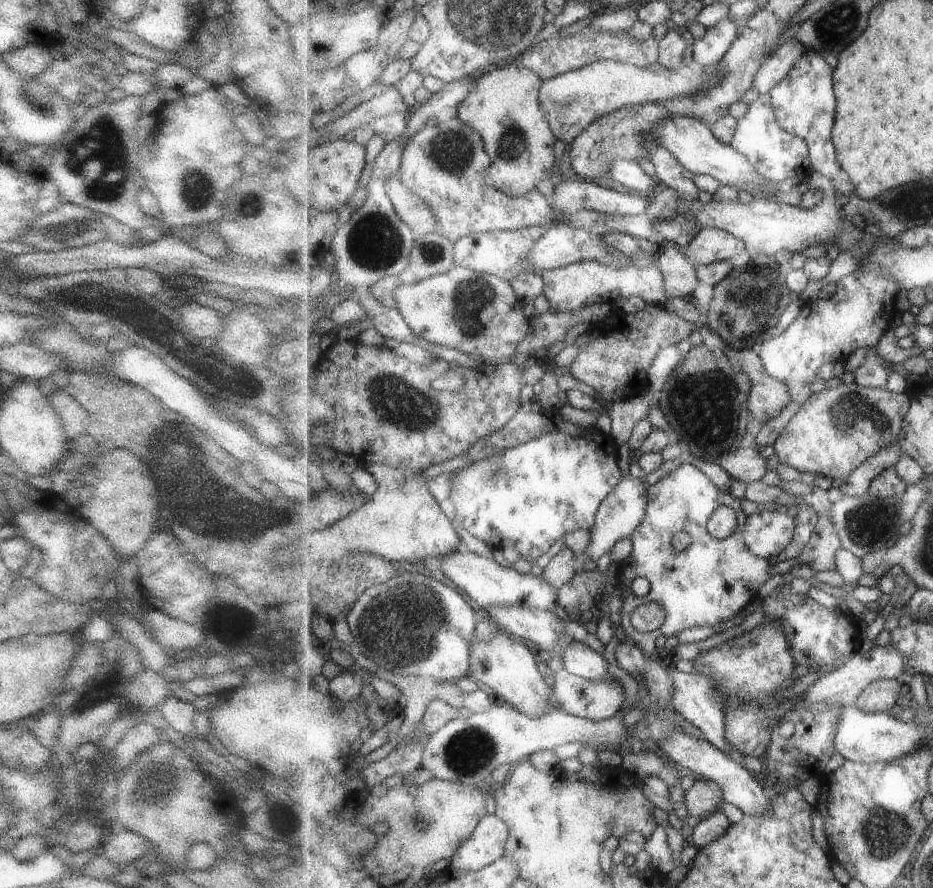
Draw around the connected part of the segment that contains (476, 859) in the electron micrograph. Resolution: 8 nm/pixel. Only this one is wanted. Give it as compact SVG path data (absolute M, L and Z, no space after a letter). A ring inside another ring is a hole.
M486 816L473 836L451 858L451 869L475 871L498 861L506 853L507 838L507 824L497 816Z

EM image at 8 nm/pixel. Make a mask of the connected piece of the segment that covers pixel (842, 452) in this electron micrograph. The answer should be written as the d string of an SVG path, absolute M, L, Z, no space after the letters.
M841 383L838 387L813 393L780 432L773 449L780 463L789 465L798 472L831 477L835 484L842 483L865 460L877 454L877 450L885 448L895 440L899 441L904 418L909 409L910 395L906 391L893 393L885 387L864 387L859 384Z

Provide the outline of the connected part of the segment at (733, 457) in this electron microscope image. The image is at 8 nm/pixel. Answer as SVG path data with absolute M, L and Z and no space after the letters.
M757 446L749 448L737 448L735 452L725 452L721 456L719 465L737 481L751 483L761 481L761 478L769 472L767 459L759 454Z

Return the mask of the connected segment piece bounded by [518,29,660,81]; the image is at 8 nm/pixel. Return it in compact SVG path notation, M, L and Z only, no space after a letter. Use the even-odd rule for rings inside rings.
M590 29L581 30L576 34L569 34L563 38L553 36L537 44L529 51L525 51L518 61L528 70L535 72L544 81L569 72L570 70L581 68L586 64L591 64L600 60L616 60L629 63L639 68L649 68L658 62L660 55L660 40L651 36L641 43L635 40L624 38L609 31L595 31Z

